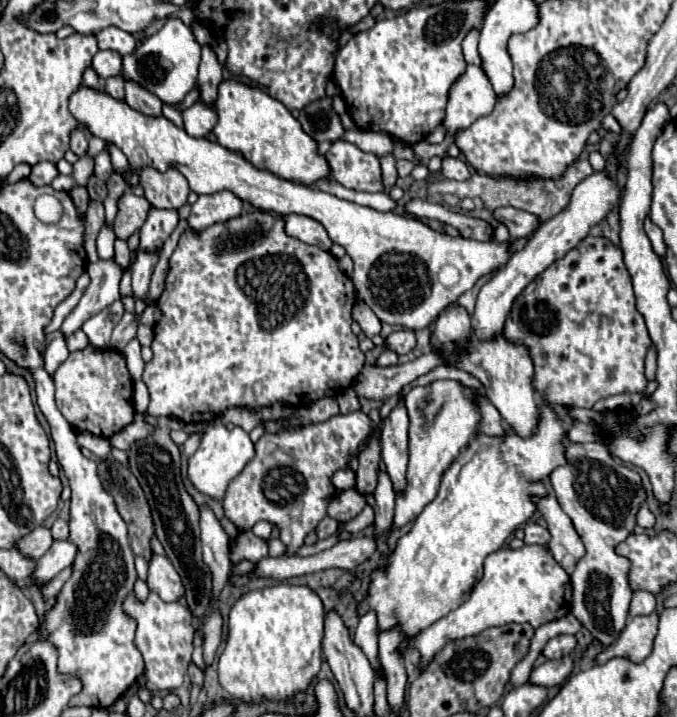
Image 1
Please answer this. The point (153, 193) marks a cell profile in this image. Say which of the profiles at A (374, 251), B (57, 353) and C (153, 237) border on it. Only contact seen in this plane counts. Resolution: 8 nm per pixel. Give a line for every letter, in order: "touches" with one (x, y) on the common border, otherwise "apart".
A: touches (166, 169)
B: apart
C: touches (165, 208)

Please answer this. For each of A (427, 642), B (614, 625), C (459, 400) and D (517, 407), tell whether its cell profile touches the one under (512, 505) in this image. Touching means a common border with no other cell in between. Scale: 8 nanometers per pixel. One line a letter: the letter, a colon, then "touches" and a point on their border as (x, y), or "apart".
A: touches (467, 596)
B: touches (557, 466)
C: touches (443, 474)
D: touches (536, 427)

